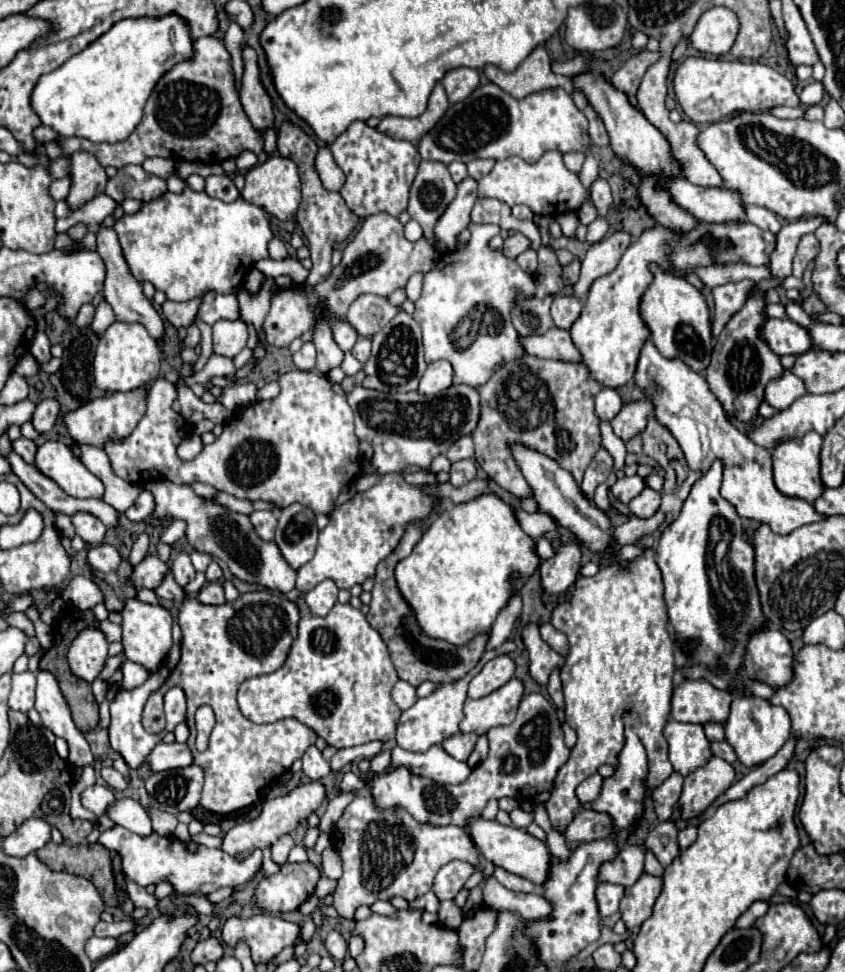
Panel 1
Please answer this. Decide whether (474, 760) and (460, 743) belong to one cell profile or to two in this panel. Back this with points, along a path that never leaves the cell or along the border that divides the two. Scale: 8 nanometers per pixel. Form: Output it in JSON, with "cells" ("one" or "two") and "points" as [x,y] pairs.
{"cells":"two","points":[[467,763],[469,756],[473,753],[473,750],[475,749],[477,740],[479,739],[479,735]]}

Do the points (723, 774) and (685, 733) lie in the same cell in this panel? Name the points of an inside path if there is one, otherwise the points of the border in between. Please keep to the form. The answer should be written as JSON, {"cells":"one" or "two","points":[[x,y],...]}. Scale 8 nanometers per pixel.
{"cells":"two","points":[[685,777],[689,776],[691,772],[697,770],[697,768],[700,768],[701,766],[707,764],[707,762],[714,755]]}

